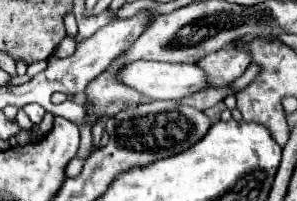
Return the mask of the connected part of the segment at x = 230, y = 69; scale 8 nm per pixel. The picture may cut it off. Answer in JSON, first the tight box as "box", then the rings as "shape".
{"box":[198,47,252,85],"shape":[[[224,47],[220,51],[214,51],[198,61],[198,65],[210,75],[210,85],[230,85],[236,81],[252,63],[252,55],[242,49]]]}

